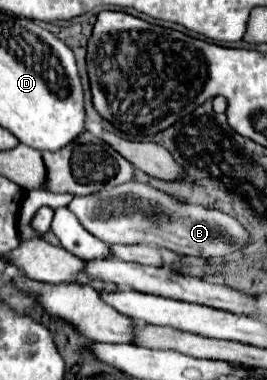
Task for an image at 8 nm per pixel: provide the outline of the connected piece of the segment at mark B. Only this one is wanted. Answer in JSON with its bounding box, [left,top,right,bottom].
[67,181,249,261]

